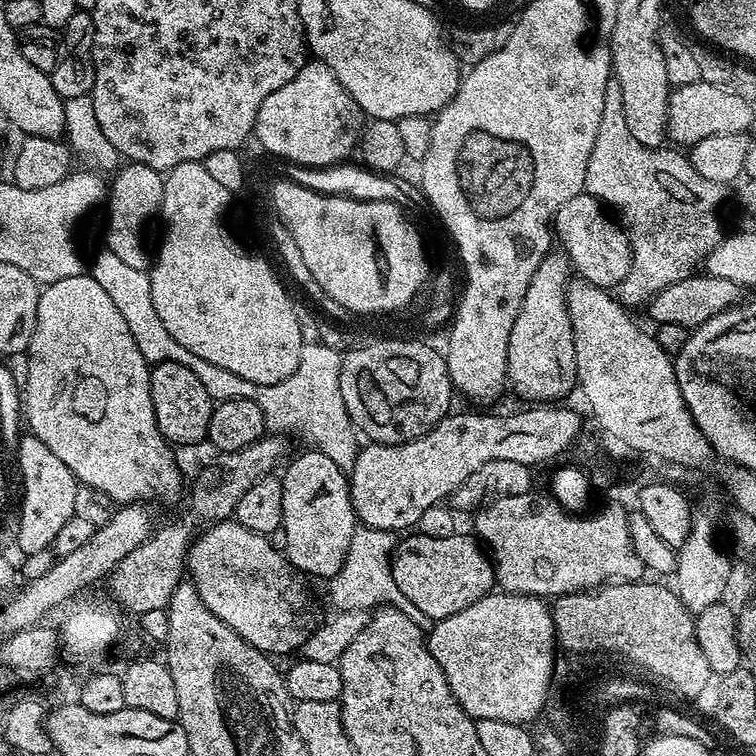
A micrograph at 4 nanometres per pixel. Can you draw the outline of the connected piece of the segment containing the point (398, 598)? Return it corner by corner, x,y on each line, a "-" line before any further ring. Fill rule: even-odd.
357,527
354,538
350,538
350,550
346,550
346,562
342,570
338,570
338,574
327,581
328,596
333,609
339,612
363,612
386,605
394,607
427,634
432,630
433,620
422,614
418,606
402,594
398,582
394,582
392,558
397,543
397,537
393,533
383,532
377,528

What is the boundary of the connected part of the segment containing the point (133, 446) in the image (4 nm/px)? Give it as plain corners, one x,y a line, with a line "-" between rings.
92,275
62,278
62,282
54,282
41,291
38,302
38,322
34,330
34,338
26,353
27,360
28,377
22,380
22,416
26,421
27,431
37,436
42,442
46,442
46,446
50,446
50,451
61,462
66,462
66,466
81,485
91,488
94,492
104,492
120,506
149,502
148,500
172,500
183,488
185,491
186,480
184,484
183,478
180,477
180,468
172,457
173,445
169,444
168,439
158,430
154,418
154,402
150,398
150,365
142,358
142,350
138,350
138,342
134,342
134,334
130,334
130,326
126,326
126,318
122,318
110,294
106,294
106,290
102,290
102,286
94,282

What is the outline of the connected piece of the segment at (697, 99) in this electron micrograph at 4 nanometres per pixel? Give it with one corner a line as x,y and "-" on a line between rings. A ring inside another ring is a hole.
697,80
694,84
673,87
668,94
668,134
667,139
676,144
691,146
710,138
710,134
738,134
748,132
752,124
753,105
747,100
722,90
722,86

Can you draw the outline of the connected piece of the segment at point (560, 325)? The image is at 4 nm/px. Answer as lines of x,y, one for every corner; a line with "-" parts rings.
553,250
542,258
538,270
534,270
534,278
530,278
530,286
526,286
526,298
522,298
518,318
514,318
514,330
510,330
507,379
510,388
522,399
528,400
524,402
560,402
571,388
577,387
574,330
571,314
568,313
566,294
573,272
574,269
563,251

